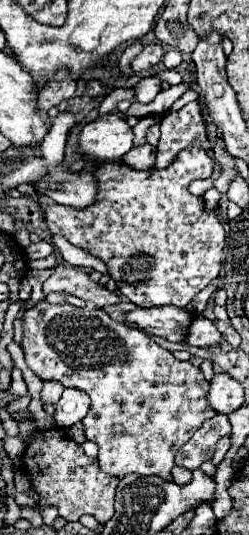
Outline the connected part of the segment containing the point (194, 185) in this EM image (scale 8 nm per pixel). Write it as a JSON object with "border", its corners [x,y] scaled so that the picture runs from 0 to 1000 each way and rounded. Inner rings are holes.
{"border":[[[859,323],[843,335],[787,336],[763,344],[759,357],[787,366],[815,366],[843,350],[859,350],[859,338],[876,335],[876,323]]]}

